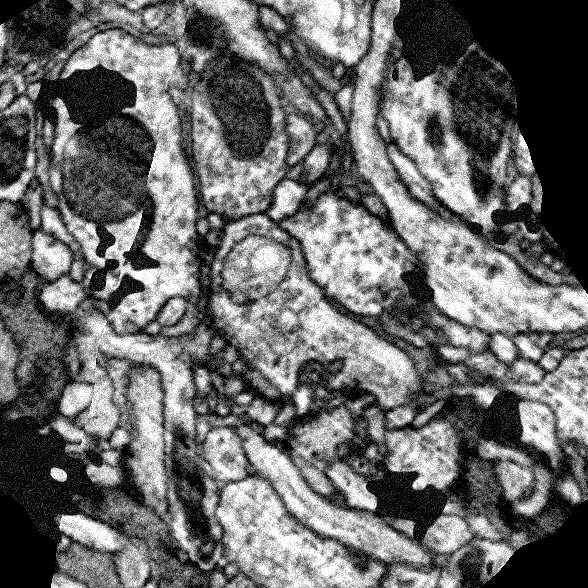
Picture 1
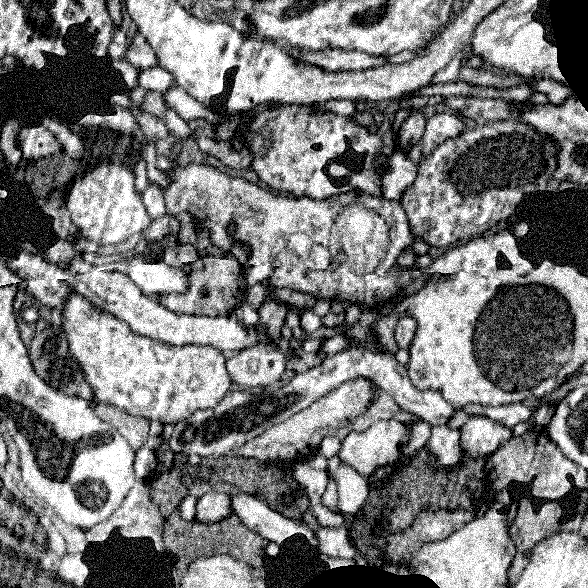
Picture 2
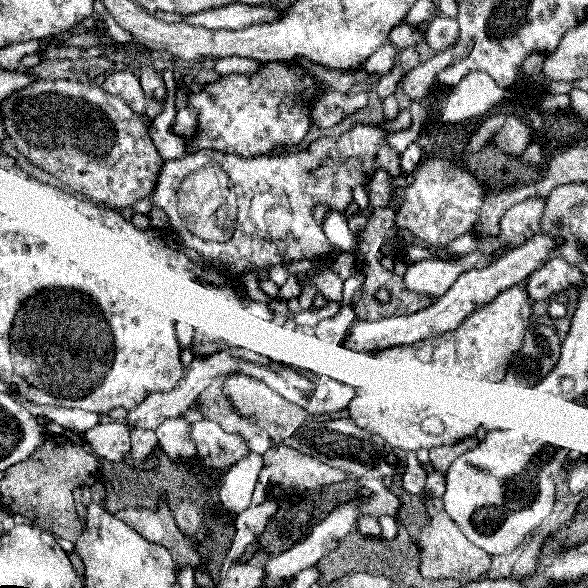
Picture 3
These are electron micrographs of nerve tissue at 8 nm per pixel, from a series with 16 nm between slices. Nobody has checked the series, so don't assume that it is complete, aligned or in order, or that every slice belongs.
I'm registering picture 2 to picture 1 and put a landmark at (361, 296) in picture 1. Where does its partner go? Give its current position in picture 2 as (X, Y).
(275, 168)

